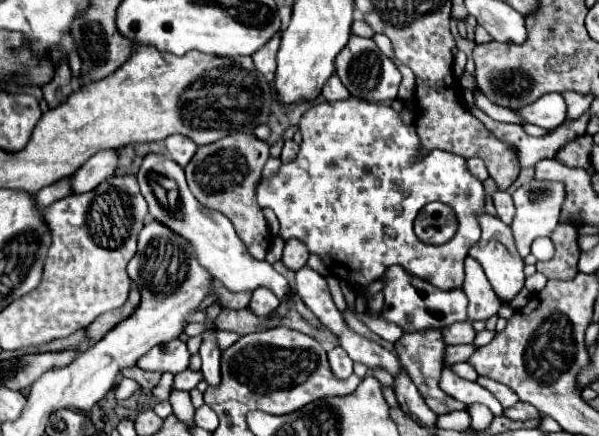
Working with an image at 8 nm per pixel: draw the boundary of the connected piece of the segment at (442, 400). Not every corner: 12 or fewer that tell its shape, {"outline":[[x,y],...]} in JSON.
{"outline":[[440,329],[394,343],[426,405],[436,415],[464,409],[438,387],[446,343]]}

